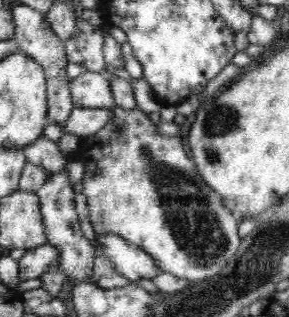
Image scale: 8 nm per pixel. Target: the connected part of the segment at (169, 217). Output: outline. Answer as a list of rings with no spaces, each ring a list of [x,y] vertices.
[[[115,106],[111,111],[113,111],[111,121],[107,122],[103,129],[89,134],[88,136],[81,137],[78,149],[69,155],[72,160],[81,161],[85,168],[85,174],[82,179],[82,192],[85,194],[85,197],[87,197],[90,222],[92,223],[95,233],[112,233],[113,235],[118,235],[125,239],[125,241],[128,241],[129,243],[141,246],[147,254],[151,255],[151,258],[157,260],[157,266],[161,268],[161,271],[172,273],[179,278],[193,281],[217,275],[239,249],[242,238],[237,232],[237,227],[240,218],[237,217],[236,213],[231,213],[231,210],[223,206],[221,194],[211,190],[211,187],[208,187],[208,184],[202,179],[202,176],[199,175],[195,162],[191,160],[189,153],[185,151],[185,145],[183,145],[181,137],[163,136],[162,134],[159,134],[159,131],[157,131],[157,125],[151,122],[150,116],[141,111],[141,109],[137,108],[133,109],[133,111],[126,111],[121,107]]]

